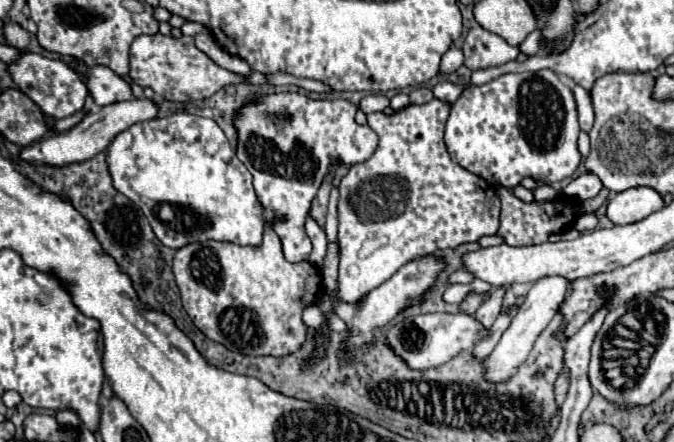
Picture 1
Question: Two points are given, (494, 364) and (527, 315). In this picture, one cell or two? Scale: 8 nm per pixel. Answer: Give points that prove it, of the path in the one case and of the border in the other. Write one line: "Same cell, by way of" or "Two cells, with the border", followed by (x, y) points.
Same cell, by way of (508, 340)

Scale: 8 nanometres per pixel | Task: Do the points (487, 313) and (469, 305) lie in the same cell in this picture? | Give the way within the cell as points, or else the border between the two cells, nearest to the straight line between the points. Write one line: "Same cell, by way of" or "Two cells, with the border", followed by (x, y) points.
Two cells, with the border (474, 316), (474, 314), (477, 312), (477, 309), (479, 309), (479, 307), (481, 307), (481, 305), (491, 296), (491, 292)

